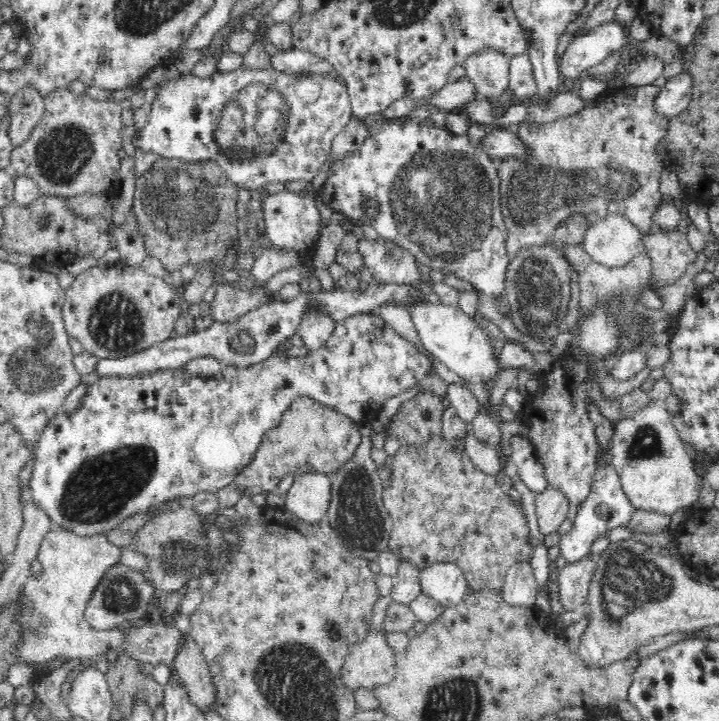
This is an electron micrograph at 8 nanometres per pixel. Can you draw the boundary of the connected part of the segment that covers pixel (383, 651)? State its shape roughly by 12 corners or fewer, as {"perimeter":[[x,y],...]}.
{"perimeter":[[370,629],[349,649],[340,672],[352,691],[395,677],[384,630]]}

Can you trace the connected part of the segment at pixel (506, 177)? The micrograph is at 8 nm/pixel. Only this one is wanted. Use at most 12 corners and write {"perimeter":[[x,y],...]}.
{"perimeter":[[656,85],[525,121],[497,163],[505,249],[662,204]]}

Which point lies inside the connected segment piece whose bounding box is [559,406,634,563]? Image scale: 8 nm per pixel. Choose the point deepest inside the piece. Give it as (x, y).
(606, 507)

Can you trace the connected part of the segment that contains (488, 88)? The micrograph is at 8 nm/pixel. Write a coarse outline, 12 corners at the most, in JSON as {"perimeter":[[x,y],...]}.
{"perimeter":[[488,48],[463,66],[479,97],[509,88],[509,58]]}

